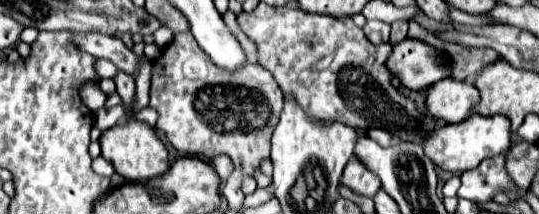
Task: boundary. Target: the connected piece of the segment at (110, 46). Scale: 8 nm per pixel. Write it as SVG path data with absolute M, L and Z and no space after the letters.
M81 32L73 34L73 42L83 50L89 52L95 58L107 58L111 60L121 72L135 74L137 72L137 56L115 36L103 36L93 32Z

